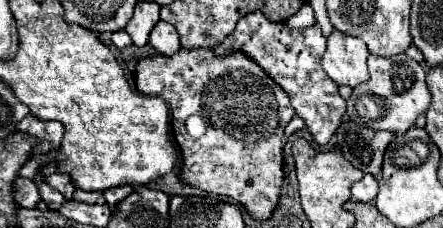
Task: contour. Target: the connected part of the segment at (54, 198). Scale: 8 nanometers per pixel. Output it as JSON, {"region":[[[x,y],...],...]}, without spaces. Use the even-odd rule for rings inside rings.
{"region":[[[36,175],[34,177],[34,183],[38,185],[38,189],[40,189],[40,195],[42,195],[42,201],[48,205],[48,209],[60,209],[60,205],[64,205],[64,197],[62,197],[62,193],[58,193],[56,189],[52,189],[50,185],[46,185],[44,181],[42,181],[42,177],[40,175]]]}

